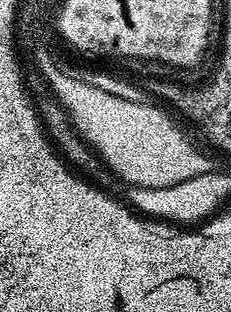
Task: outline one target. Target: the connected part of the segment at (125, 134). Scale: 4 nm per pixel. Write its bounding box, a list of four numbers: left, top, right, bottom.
[36,50,214,191]

